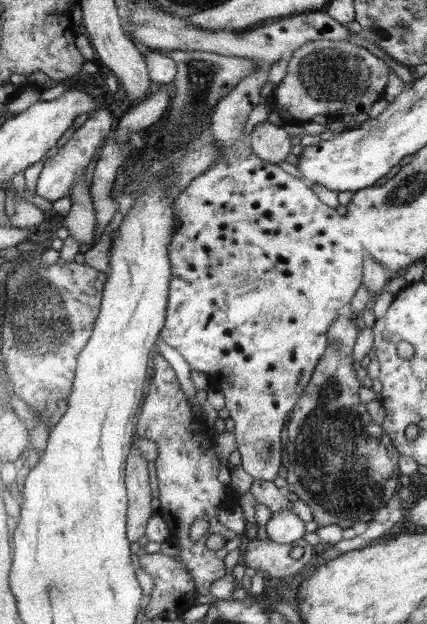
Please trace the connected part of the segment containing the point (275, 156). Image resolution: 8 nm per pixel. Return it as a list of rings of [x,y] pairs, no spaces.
[[[267,120],[254,125],[247,137],[256,154],[274,164],[285,161],[291,151],[291,139],[283,126],[271,124]]]

